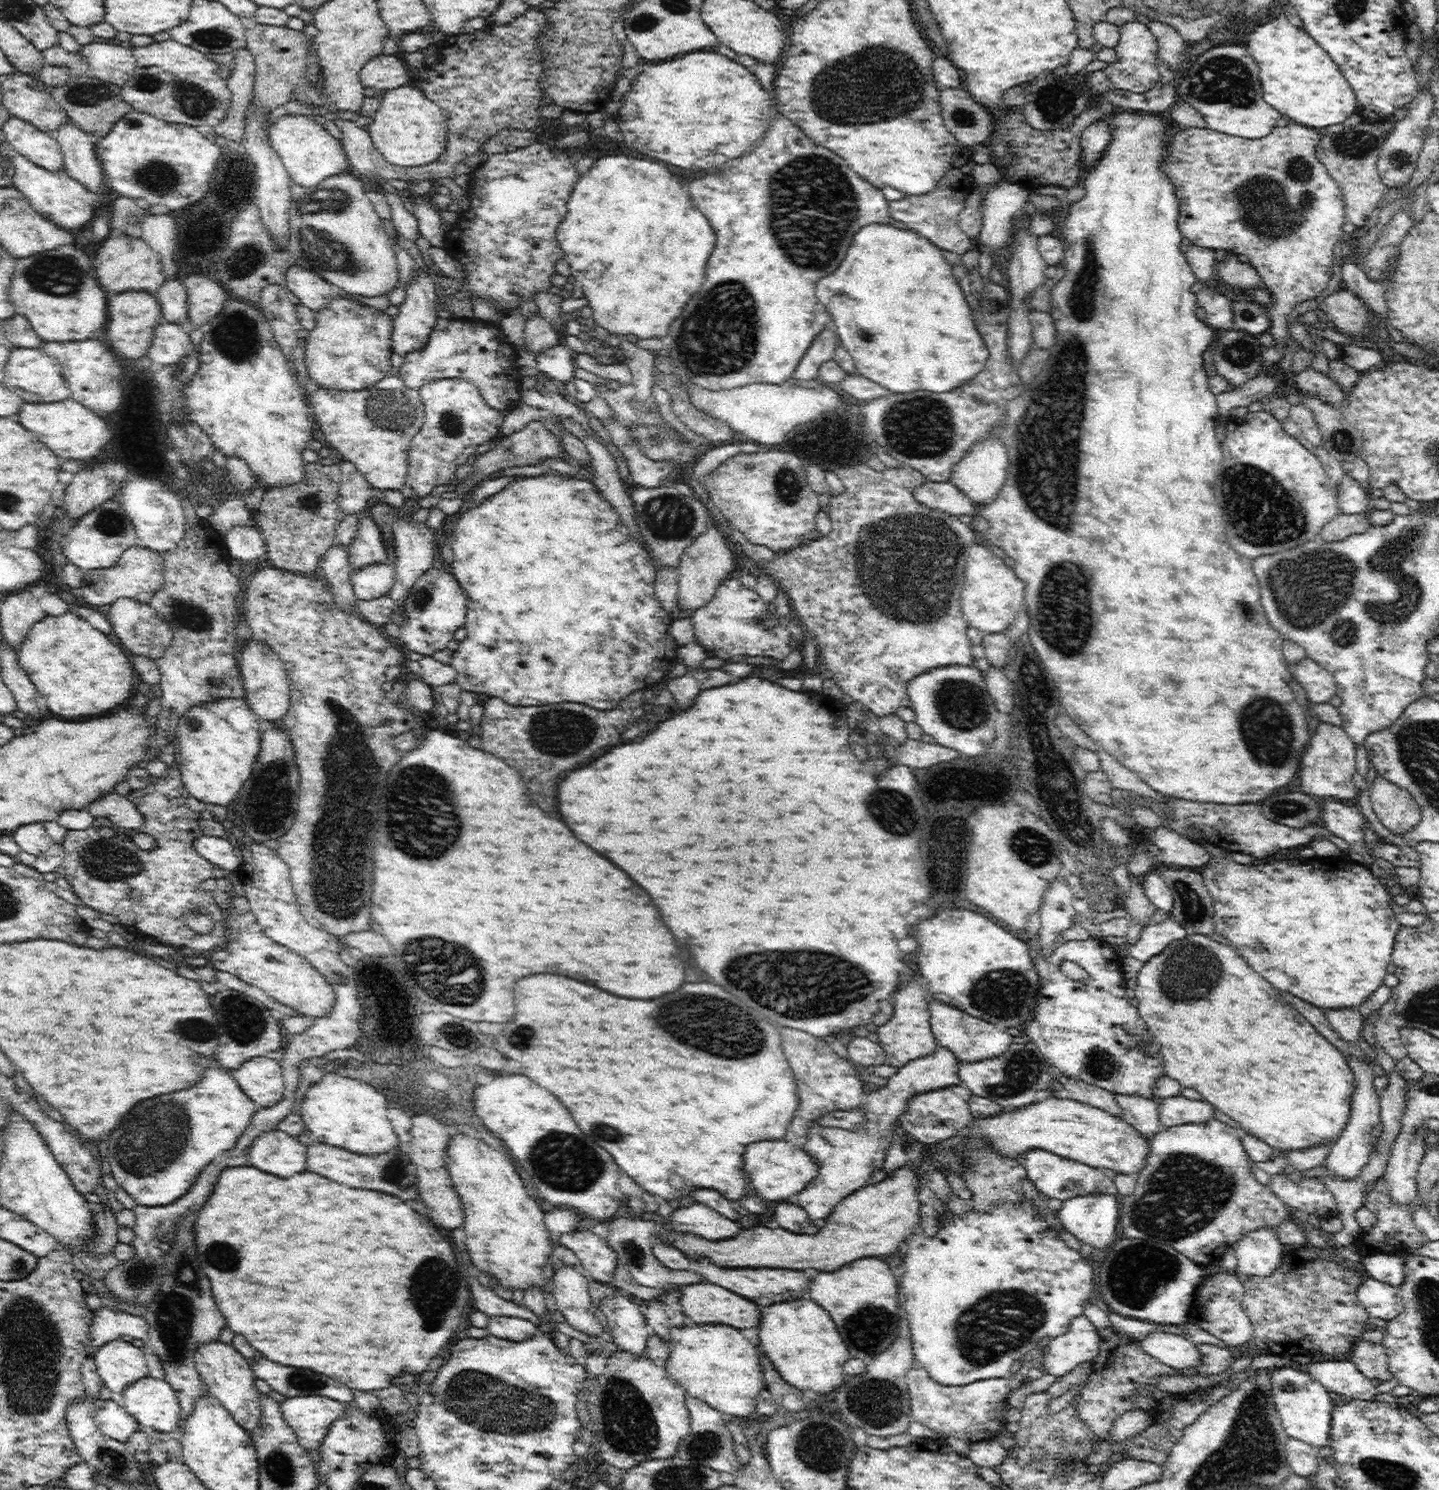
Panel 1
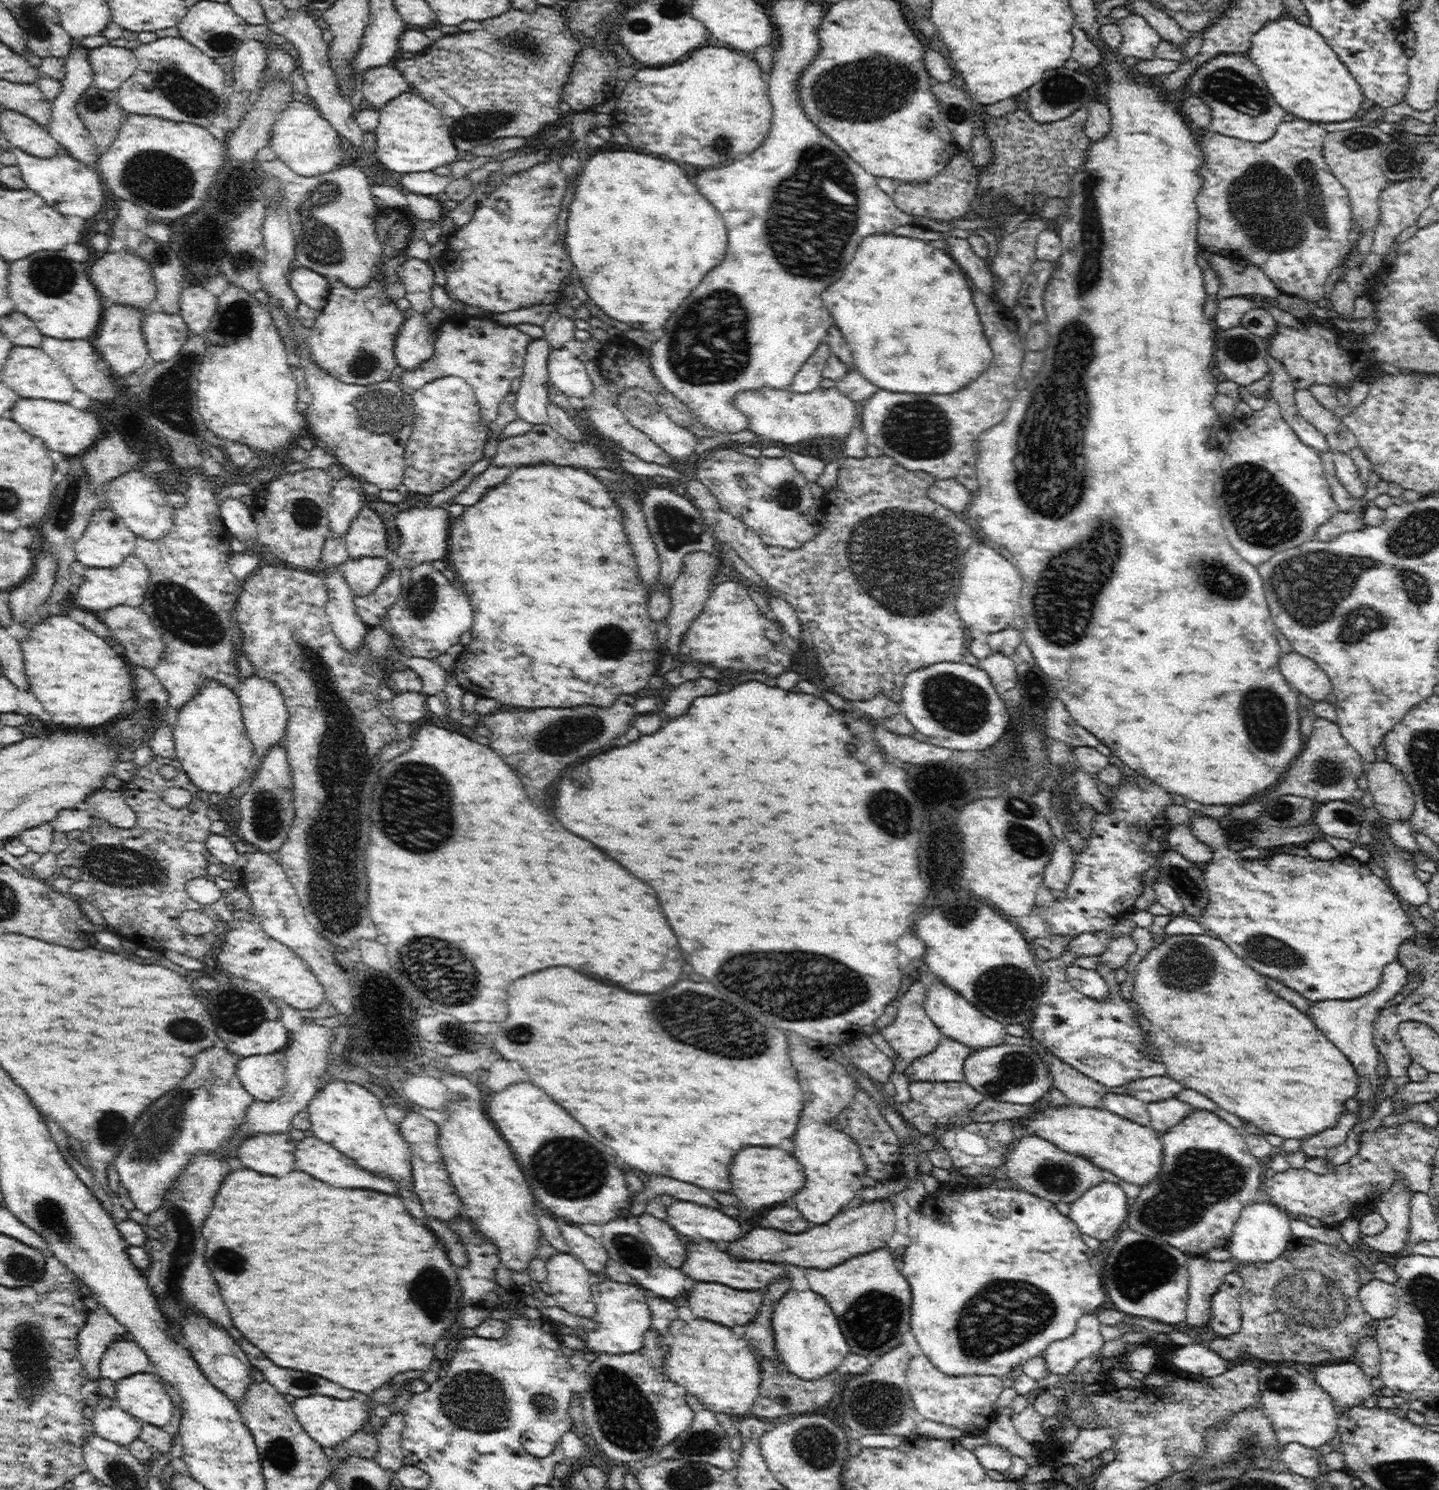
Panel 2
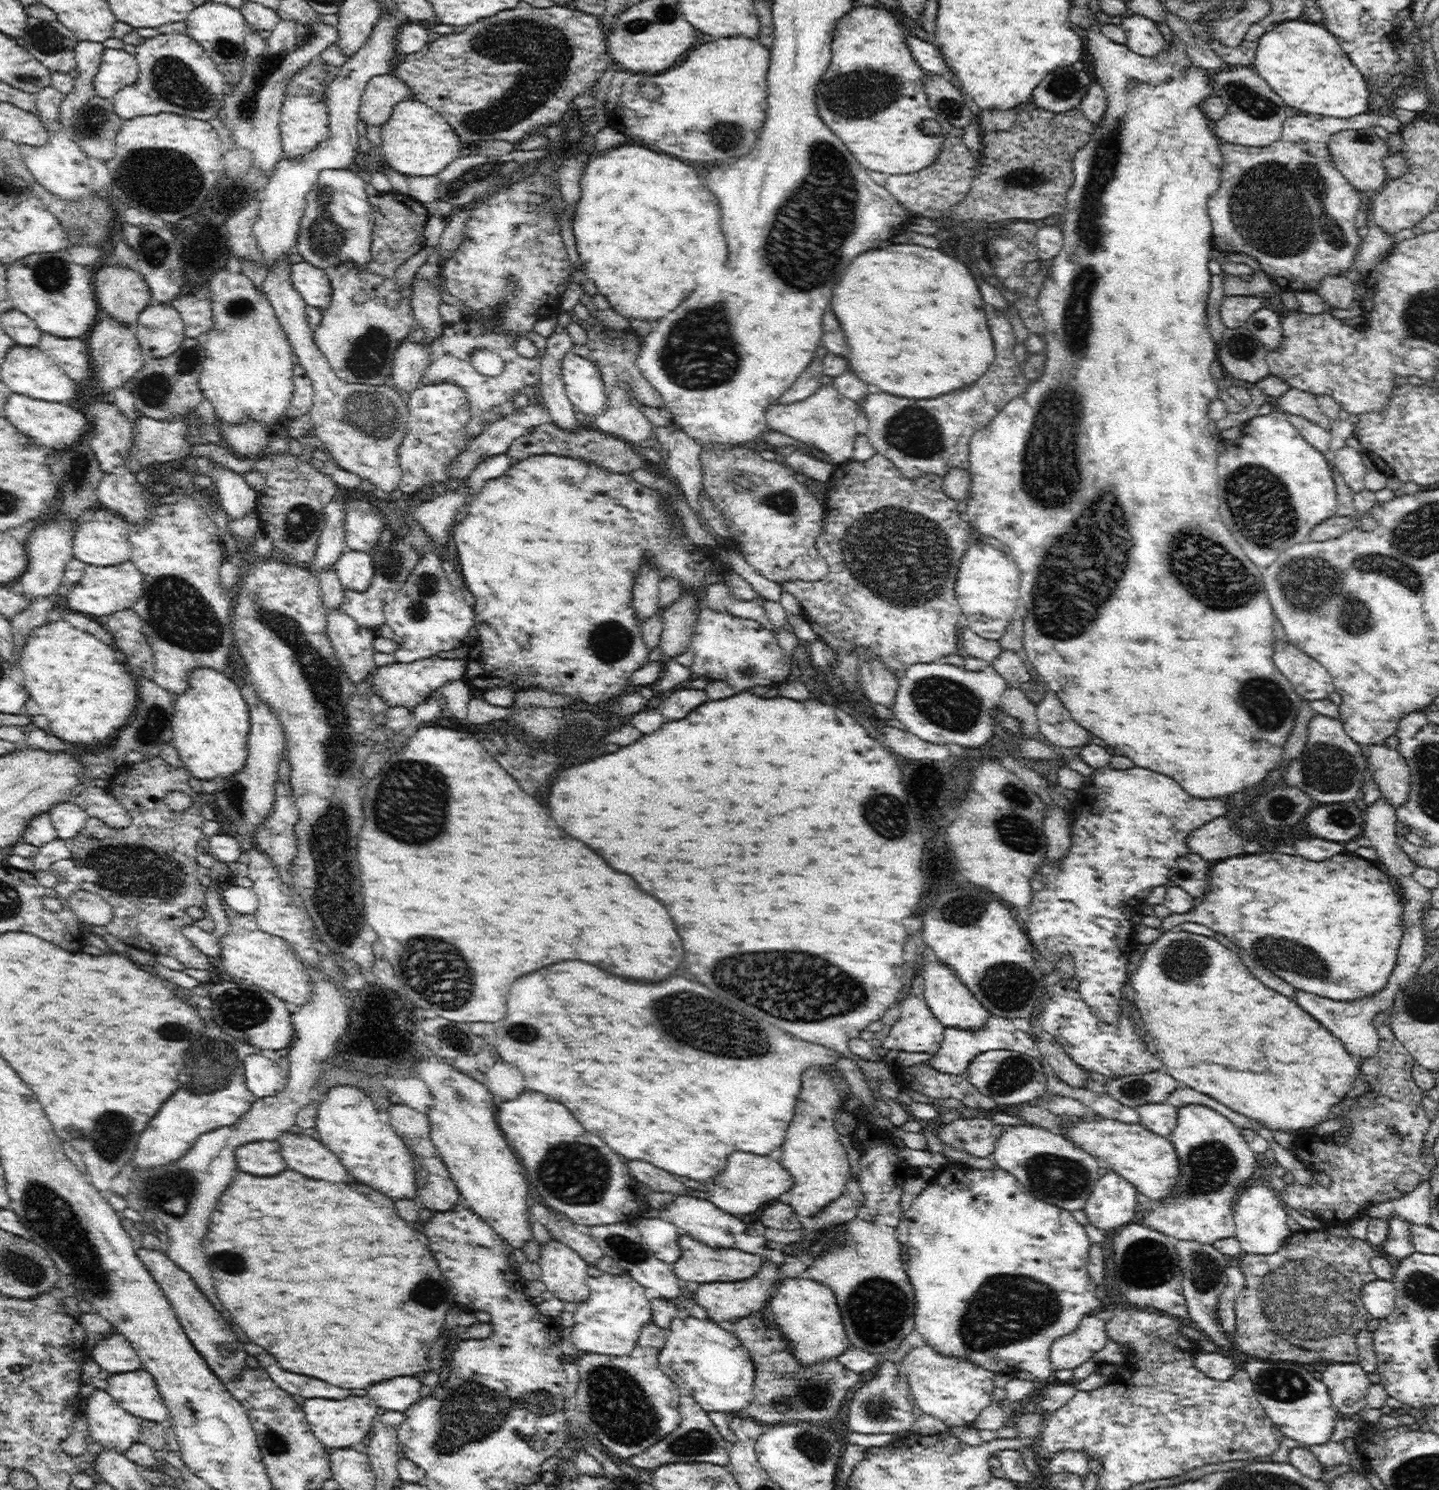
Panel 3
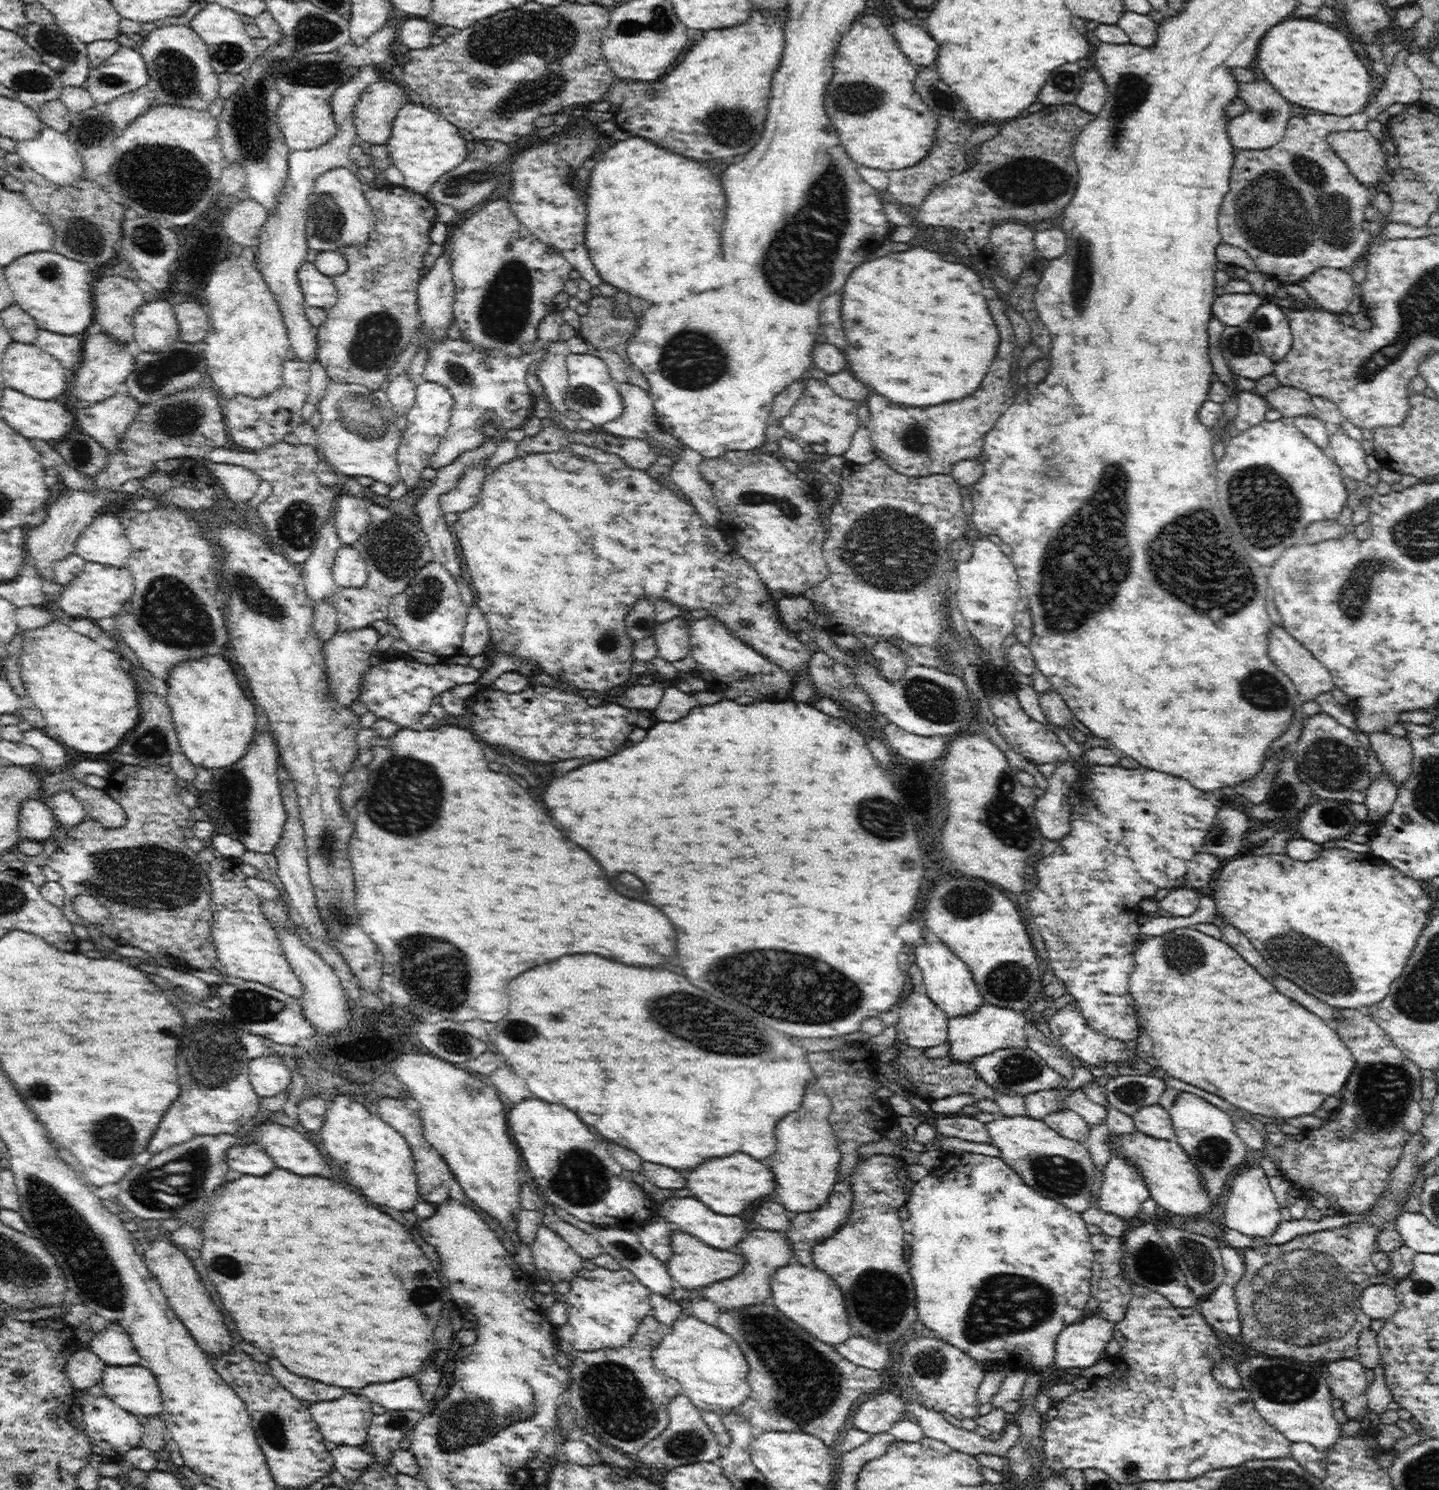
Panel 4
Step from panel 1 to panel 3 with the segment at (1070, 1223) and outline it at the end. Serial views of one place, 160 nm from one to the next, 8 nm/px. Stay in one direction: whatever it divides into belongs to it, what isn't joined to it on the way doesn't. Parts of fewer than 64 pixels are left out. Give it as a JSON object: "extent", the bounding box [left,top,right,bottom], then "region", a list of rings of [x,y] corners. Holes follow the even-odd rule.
{"extent":[1084,1170,1138,1232],"region":[[[1109,1170],[1096,1182],[1084,1211],[1089,1224],[1104,1232],[1131,1223],[1138,1211],[1137,1190],[1130,1182]]]}

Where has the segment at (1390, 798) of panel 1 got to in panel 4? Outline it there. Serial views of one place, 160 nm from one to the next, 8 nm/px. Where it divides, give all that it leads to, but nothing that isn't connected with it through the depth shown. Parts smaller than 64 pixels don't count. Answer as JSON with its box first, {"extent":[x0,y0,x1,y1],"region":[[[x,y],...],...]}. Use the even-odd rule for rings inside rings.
{"extent":[1370,733,1412,786],"region":[[[1386,733],[1370,734],[1371,749],[1376,753],[1384,772],[1399,786],[1412,772],[1412,745],[1405,738],[1394,738]]]}

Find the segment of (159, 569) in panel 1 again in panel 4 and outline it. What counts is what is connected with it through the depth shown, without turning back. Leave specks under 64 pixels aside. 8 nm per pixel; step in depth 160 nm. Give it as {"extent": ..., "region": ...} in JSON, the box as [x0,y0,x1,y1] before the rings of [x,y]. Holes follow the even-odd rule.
{"extent":[54,561,134,621],"region":[[[86,561],[76,578],[63,585],[61,595],[54,601],[70,618],[74,616],[74,618],[90,618],[95,621],[118,614],[122,605],[132,596],[134,589],[132,573],[126,566],[108,566]]]}

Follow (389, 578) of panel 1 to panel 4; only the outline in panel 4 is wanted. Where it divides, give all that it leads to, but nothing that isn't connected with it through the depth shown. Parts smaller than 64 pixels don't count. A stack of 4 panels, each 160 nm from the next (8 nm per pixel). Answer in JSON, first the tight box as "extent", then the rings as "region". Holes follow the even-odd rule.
{"extent":[333,545,368,588],"region":[[[342,545],[337,550],[333,564],[333,579],[338,588],[358,588],[364,586],[368,570],[364,558],[350,545]]]}

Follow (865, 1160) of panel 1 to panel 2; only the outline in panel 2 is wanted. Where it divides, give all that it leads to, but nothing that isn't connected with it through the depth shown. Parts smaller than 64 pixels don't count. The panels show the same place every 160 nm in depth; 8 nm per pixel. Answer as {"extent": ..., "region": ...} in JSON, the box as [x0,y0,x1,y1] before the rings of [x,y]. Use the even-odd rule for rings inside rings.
{"extent":[794,1037,974,1224],"region":[[[943,1037],[934,1052],[910,1063],[902,1077],[909,1081],[964,1081],[964,1060],[974,1051],[968,1045]],[[802,1110],[798,1128],[794,1132],[794,1156],[806,1172],[806,1184],[794,1198],[804,1219],[816,1224],[826,1224],[848,1202],[853,1204],[857,1200],[863,1188],[863,1177],[868,1174],[868,1170],[866,1163],[862,1161],[858,1143],[850,1136],[830,1127],[828,1122],[809,1120]]]}

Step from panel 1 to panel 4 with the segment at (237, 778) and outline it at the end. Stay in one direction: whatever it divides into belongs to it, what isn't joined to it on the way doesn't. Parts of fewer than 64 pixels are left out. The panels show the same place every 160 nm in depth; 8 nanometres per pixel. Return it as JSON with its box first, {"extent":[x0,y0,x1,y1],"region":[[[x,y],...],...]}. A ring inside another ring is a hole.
{"extent":[166,655,256,768],"region":[[[206,655],[175,666],[167,687],[166,703],[172,711],[181,750],[196,768],[224,768],[246,754],[256,733],[256,710],[221,655]]]}

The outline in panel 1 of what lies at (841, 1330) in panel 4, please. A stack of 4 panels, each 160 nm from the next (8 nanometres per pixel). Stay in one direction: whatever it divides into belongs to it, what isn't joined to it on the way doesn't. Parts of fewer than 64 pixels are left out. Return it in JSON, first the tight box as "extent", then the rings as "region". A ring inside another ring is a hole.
{"extent":[760,1298,851,1398],"region":[[[800,1298],[778,1302],[762,1310],[760,1348],[788,1384],[816,1398],[824,1398],[824,1394],[842,1382],[844,1363],[851,1357],[834,1324],[830,1313],[822,1310],[814,1300]]]}

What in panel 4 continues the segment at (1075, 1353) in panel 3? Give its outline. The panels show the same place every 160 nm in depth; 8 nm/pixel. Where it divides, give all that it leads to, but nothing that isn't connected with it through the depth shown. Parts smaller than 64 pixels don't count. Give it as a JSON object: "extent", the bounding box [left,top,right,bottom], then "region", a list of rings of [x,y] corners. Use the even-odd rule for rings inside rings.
{"extent":[1053,1313,1113,1368],"region":[[[1095,1313],[1086,1315],[1082,1322],[1076,1322],[1061,1330],[1055,1344],[1053,1366],[1055,1368],[1088,1368],[1096,1364],[1106,1344],[1113,1339],[1113,1326],[1109,1320]]]}

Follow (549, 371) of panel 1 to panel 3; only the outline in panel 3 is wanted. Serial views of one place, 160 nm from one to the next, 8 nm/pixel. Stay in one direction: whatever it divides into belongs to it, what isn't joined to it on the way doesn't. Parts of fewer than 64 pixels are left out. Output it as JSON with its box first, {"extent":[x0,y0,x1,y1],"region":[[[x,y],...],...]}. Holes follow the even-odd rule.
{"extent":[562,352,608,416],"region":[[[566,352],[562,358],[562,380],[566,395],[580,412],[598,416],[606,410],[608,394],[602,383],[602,373],[589,358]]]}

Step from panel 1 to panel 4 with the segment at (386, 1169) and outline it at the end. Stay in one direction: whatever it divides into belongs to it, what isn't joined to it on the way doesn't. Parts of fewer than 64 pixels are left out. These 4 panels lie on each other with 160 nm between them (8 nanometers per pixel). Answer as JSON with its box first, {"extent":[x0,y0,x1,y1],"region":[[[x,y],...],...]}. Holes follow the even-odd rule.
{"extent":[255,1123,330,1176],"region":[[[264,1123],[257,1128],[255,1142],[259,1142],[264,1151],[272,1156],[276,1166],[296,1172],[300,1176],[320,1174],[330,1176],[330,1168],[324,1162],[322,1154],[301,1133],[279,1123]]]}

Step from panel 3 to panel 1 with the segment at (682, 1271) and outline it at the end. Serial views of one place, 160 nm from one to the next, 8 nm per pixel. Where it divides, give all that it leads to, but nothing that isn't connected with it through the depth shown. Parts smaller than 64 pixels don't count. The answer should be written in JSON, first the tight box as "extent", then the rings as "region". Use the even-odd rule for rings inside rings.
{"extent":[698,1258,810,1304],"region":[[[708,1258],[698,1260],[700,1274],[704,1280],[712,1284],[720,1284],[736,1294],[742,1294],[744,1298],[756,1302],[756,1304],[774,1304],[774,1302],[784,1302],[782,1298],[802,1298],[802,1290],[810,1286],[810,1280],[804,1272],[800,1270],[786,1270],[786,1268],[720,1268],[712,1264]]]}

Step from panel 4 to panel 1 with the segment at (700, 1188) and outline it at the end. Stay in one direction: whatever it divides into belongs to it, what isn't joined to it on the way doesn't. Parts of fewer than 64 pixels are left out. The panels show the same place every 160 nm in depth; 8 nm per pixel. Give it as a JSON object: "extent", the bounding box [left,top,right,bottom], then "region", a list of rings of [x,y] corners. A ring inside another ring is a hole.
{"extent":[744,1140,820,1200],"region":[[[786,1140],[754,1142],[746,1146],[744,1170],[746,1170],[750,1186],[756,1190],[758,1196],[762,1196],[764,1200],[786,1200],[788,1196],[804,1190],[820,1174],[818,1161],[806,1154],[806,1150],[802,1148],[805,1146],[794,1148]]]}

